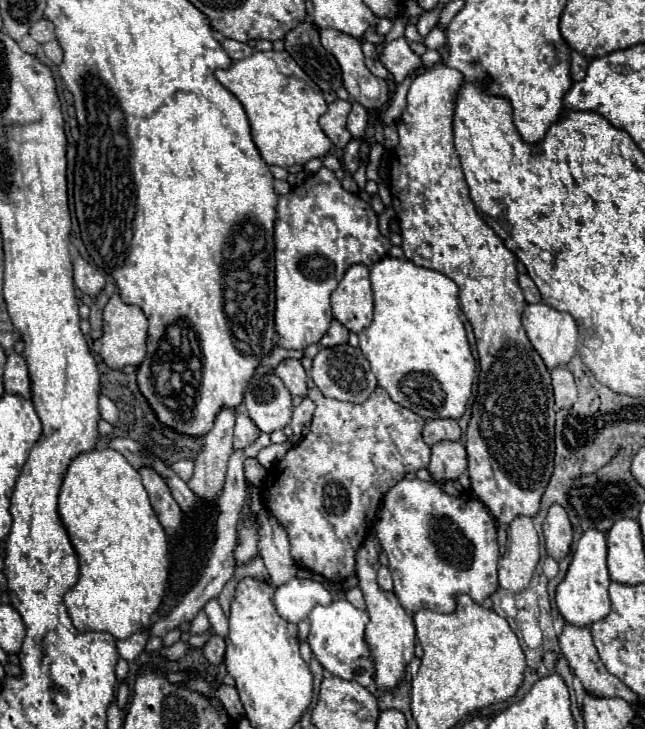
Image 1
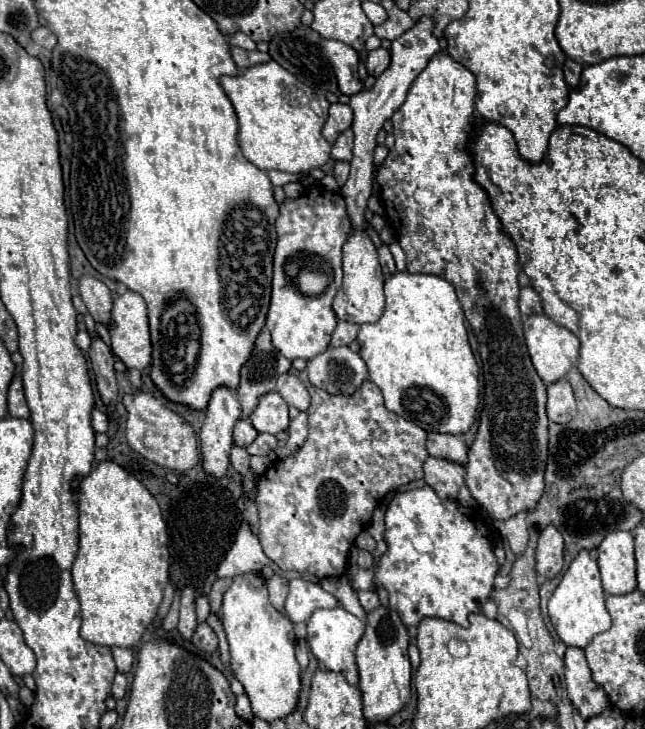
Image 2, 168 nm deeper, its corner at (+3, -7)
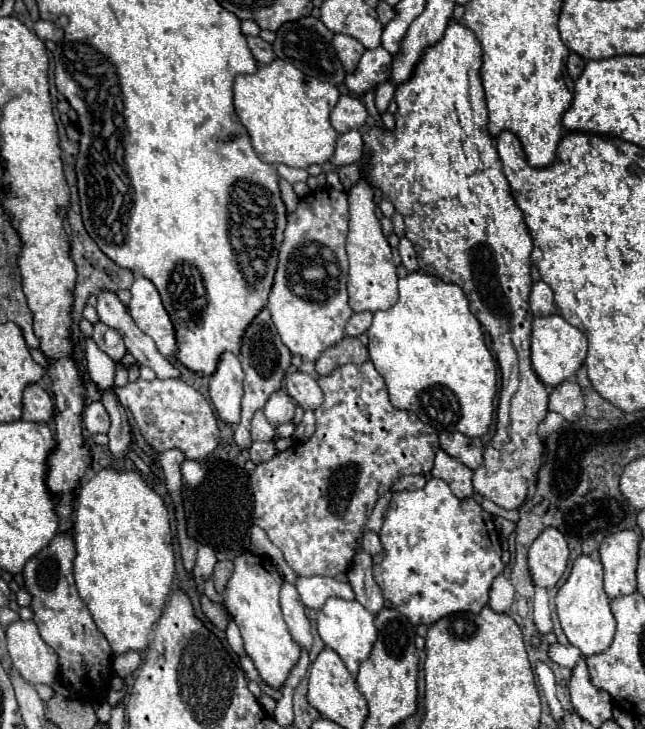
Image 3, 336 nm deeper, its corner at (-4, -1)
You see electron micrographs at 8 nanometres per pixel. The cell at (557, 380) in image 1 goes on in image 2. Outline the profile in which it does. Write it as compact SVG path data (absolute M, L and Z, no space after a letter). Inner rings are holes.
M561 379L547 387L547 417L553 423L567 423L575 415L575 397L571 385Z

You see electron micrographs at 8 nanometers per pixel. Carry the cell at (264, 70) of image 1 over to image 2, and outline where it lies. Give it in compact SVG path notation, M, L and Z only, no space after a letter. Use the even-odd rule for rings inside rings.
M269 61L263 65L253 65L235 77L221 77L221 85L235 107L235 113L239 119L237 143L249 163L253 163L255 167L259 167L263 171L277 169L277 171L285 171L285 173L307 173L309 169L323 167L329 161L331 145L321 135L323 123L327 121L329 105L331 105L325 99L325 95L315 93L315 99L313 99L313 89L307 87L305 83L301 83L297 77L293 77L289 71L285 71L275 61Z

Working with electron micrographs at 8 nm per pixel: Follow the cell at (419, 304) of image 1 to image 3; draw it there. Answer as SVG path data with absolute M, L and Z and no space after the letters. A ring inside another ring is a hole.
M414 271L398 281L398 293L398 303L388 311L376 311L374 321L366 331L370 339L370 361L384 377L392 405L416 413L420 421L432 425L436 431L460 431L468 437L482 437L494 415L496 365L484 345L482 327L470 313L462 289L454 283L442 281L436 275Z

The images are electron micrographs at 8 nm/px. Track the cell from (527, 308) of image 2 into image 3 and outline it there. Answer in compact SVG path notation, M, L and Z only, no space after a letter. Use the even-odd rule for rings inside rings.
M544 281L534 283L534 287L530 291L530 307L532 307L534 317L546 317L548 313L556 311L552 289Z

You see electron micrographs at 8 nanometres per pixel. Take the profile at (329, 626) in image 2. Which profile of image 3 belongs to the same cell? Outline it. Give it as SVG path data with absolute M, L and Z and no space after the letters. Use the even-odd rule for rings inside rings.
M332 597L318 611L316 627L318 627L318 633L324 641L324 645L330 647L332 651L336 651L340 655L340 659L346 663L352 677L356 677L358 669L360 669L360 663L370 655L370 649L376 641L374 615L368 609L364 609L358 601L346 601L346 599Z

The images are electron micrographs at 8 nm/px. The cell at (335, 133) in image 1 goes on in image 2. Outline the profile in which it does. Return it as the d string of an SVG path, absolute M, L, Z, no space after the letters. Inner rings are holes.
M333 103L329 107L329 117L323 125L323 137L333 145L337 141L337 137L349 129L353 123L353 111L349 105L345 103Z

